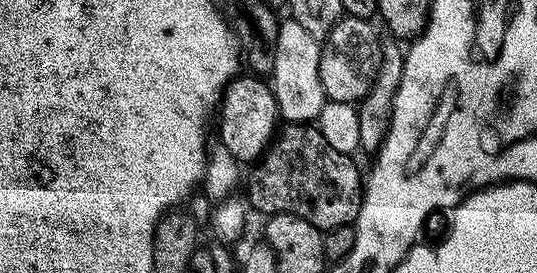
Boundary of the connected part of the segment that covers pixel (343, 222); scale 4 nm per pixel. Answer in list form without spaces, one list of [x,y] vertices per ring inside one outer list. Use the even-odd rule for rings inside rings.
[[[286,122],[252,168],[248,206],[254,212],[262,211],[265,217],[303,217],[303,221],[311,221],[323,233],[356,224],[363,194],[363,171],[357,168],[355,160],[353,155],[344,155],[327,145],[327,137],[312,122]]]

